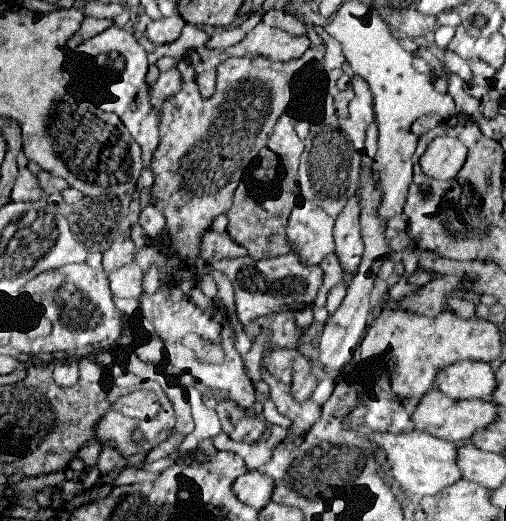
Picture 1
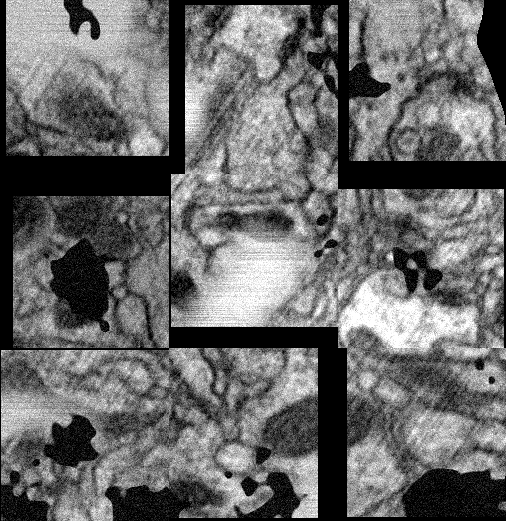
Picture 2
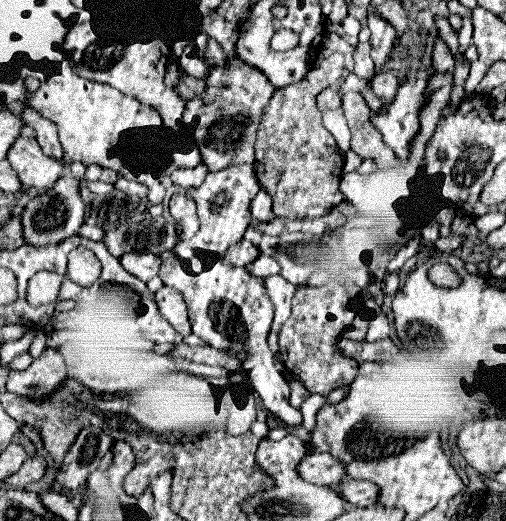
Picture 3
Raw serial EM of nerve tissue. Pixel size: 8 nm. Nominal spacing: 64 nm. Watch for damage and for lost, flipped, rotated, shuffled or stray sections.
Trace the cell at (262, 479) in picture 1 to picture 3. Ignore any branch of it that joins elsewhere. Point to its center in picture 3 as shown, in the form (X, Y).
(321, 469)

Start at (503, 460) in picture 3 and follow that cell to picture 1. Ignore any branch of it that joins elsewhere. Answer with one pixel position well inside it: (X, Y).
(420, 463)

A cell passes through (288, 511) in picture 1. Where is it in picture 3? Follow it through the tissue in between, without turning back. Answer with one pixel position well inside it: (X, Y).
(356, 494)

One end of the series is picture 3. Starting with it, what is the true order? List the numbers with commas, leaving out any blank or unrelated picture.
3, 2, 1

